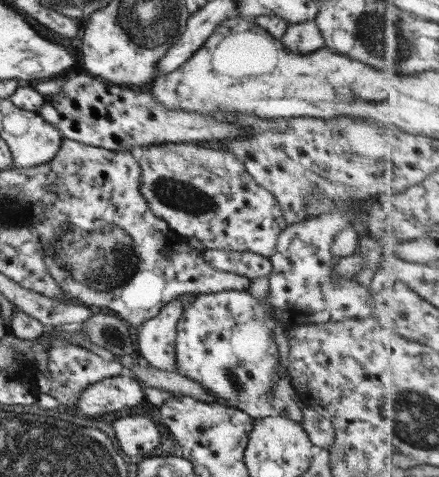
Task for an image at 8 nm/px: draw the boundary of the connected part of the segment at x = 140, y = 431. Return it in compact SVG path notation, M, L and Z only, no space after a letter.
M129 415L113 420L113 436L117 438L117 446L133 459L145 457L159 444L159 430L150 417Z

